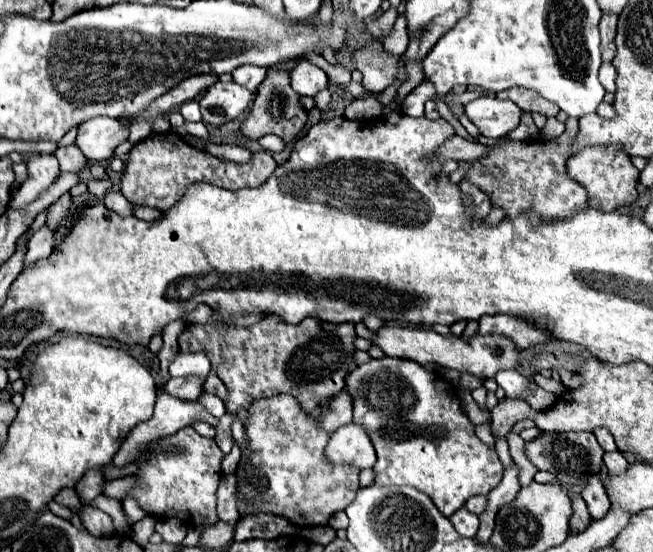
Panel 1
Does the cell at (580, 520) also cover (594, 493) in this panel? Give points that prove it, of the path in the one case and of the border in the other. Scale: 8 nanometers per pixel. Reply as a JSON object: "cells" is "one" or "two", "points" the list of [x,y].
{"cells":"two","points":[[579,492],[581,496],[584,498],[584,501],[586,502],[588,513],[591,517],[591,522]]}

